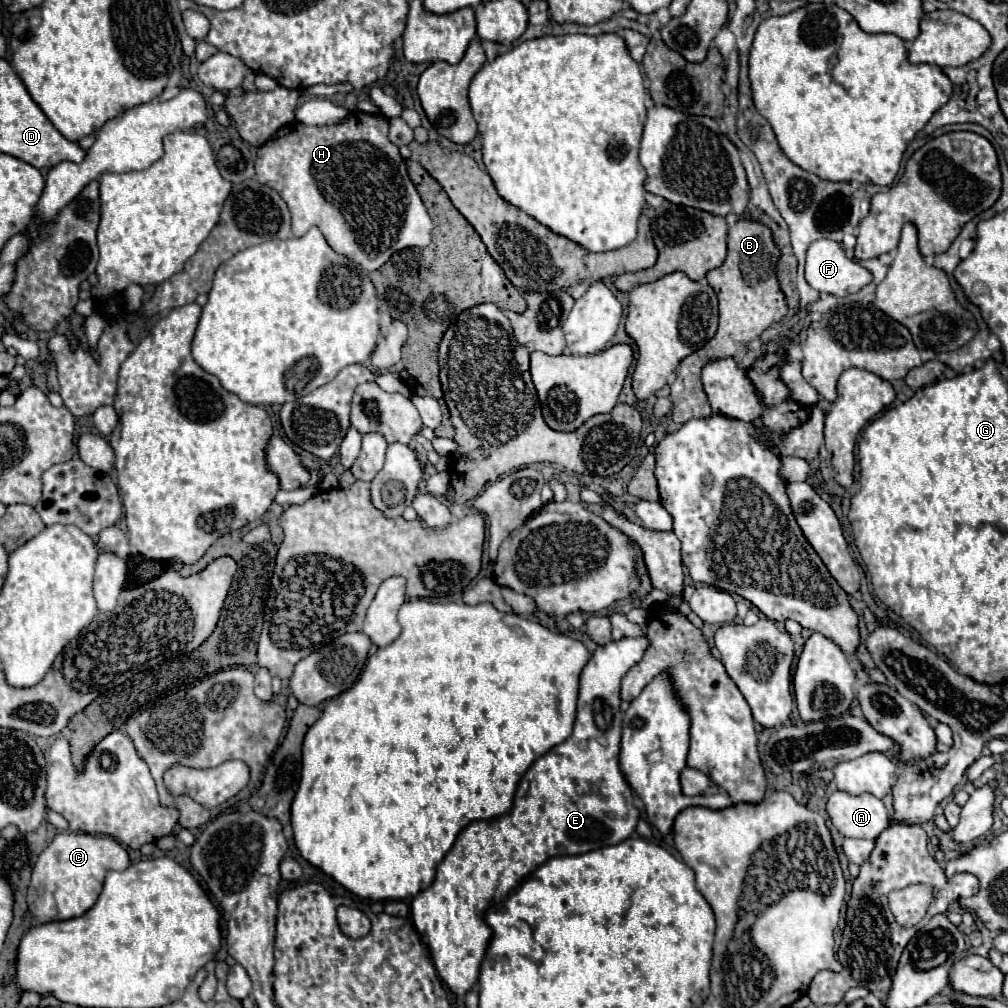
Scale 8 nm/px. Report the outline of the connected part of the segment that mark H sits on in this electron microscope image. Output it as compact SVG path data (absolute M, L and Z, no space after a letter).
M353 110L335 126L305 126L301 122L291 122L259 146L255 170L257 180L277 190L287 202L295 236L303 236L311 226L317 226L335 252L359 262L365 272L377 270L403 248L429 244L433 222L407 174L399 148L389 140L389 120L381 114Z

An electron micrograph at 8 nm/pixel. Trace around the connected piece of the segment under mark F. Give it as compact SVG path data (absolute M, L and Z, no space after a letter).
M825 238L809 246L805 278L815 290L833 296L849 296L873 280L867 268L845 256L839 242Z

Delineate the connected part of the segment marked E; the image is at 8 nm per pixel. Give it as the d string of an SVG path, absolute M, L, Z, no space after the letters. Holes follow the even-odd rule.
M645 636L597 646L581 672L573 736L535 760L525 772L509 814L471 822L461 830L455 846L437 866L435 882L413 898L413 924L433 958L437 976L455 996L465 996L479 978L479 966L487 952L487 942L491 942L485 914L495 902L507 898L545 860L619 844L635 830L639 812L633 806L633 792L619 770L619 684L625 672L643 658L647 646ZM597 698L611 704L611 726L607 728L595 722ZM507 826L515 826L515 834L507 834Z

